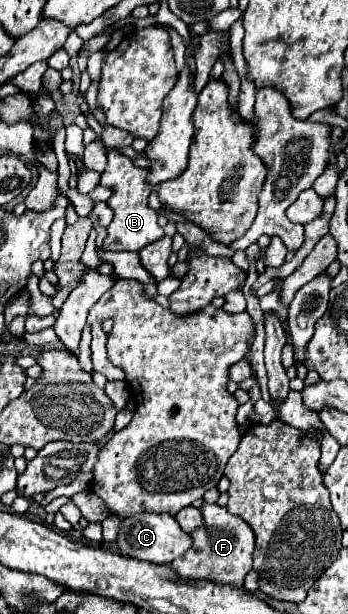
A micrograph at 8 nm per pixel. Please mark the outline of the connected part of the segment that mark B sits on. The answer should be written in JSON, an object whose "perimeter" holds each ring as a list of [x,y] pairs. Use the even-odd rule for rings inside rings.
{"perimeter":[[[112,148],[108,152],[108,164],[106,164],[106,170],[102,172],[100,186],[112,190],[112,196],[108,198],[106,204],[114,210],[114,220],[108,226],[108,236],[104,238],[104,244],[102,244],[104,250],[116,250],[116,252],[132,250],[132,252],[138,252],[146,244],[164,236],[162,226],[158,226],[158,212],[148,206],[148,196],[150,196],[150,190],[152,190],[150,182],[146,180],[148,174],[150,174],[148,168],[134,166],[134,162],[128,156],[124,156],[120,150]]]}

